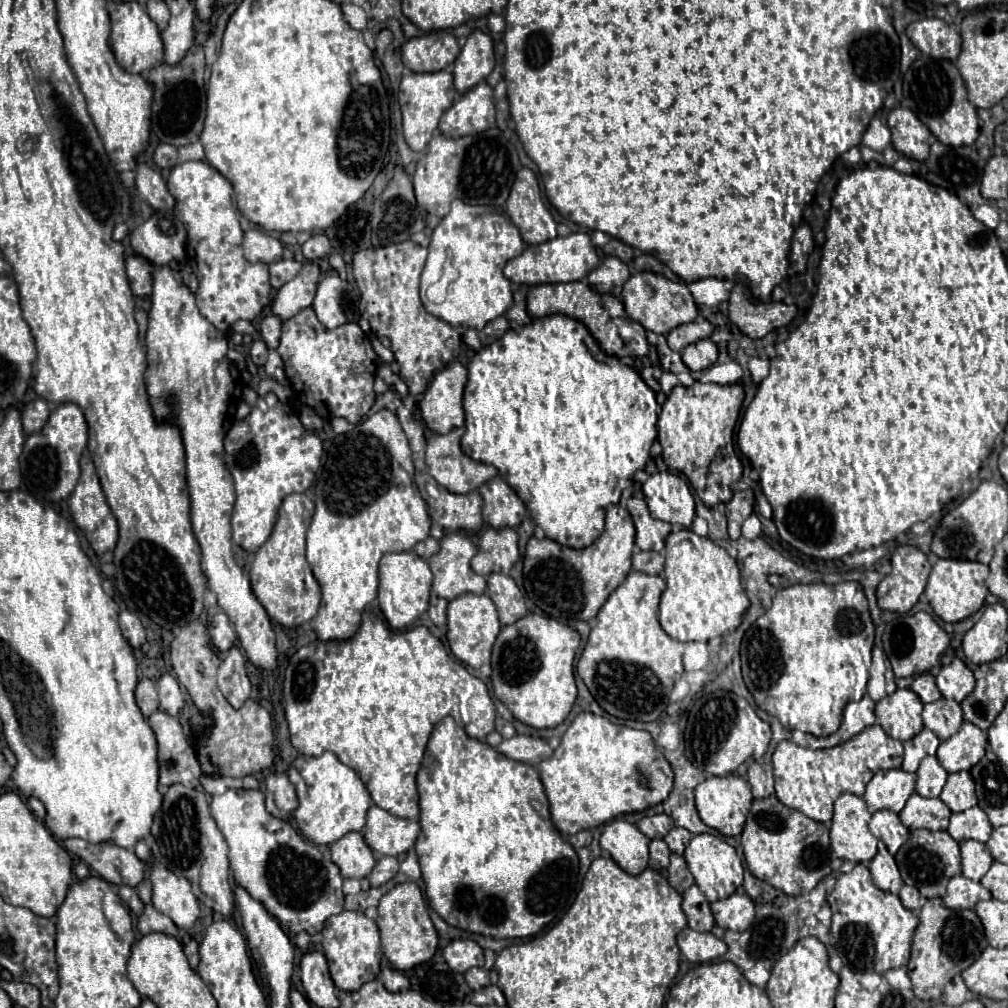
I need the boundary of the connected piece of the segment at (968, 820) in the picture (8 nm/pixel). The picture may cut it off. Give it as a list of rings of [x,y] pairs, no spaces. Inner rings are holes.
[[[974,806],[970,810],[958,812],[950,816],[950,826],[948,826],[948,834],[956,840],[978,840],[978,842],[988,842],[990,834],[992,834],[992,824],[988,822],[986,812],[980,806]]]

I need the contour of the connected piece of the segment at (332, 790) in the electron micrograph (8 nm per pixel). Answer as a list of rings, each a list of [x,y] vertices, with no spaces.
[[[324,752],[318,758],[298,756],[290,766],[288,777],[296,787],[299,801],[293,816],[296,816],[302,834],[314,844],[334,844],[344,834],[362,830],[366,824],[366,812],[372,798],[358,774],[350,766],[342,764],[336,754]]]

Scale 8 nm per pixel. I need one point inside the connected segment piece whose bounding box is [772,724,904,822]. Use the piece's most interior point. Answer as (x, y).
(809, 781)

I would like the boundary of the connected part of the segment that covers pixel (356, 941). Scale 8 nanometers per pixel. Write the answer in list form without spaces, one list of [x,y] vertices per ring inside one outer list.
[[[344,910],[340,914],[330,916],[324,922],[324,930],[322,930],[322,948],[324,948],[324,956],[328,960],[330,966],[330,974],[332,980],[336,984],[336,988],[346,990],[346,992],[354,992],[358,990],[362,984],[374,980],[380,972],[380,958],[382,958],[382,950],[380,950],[380,932],[374,920],[370,920],[368,916],[364,916],[364,912],[350,912]]]

